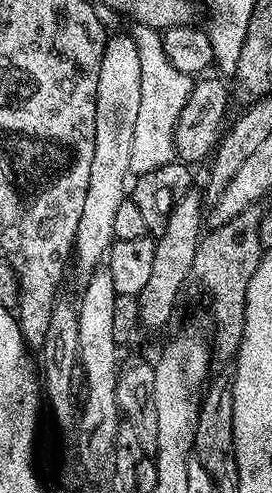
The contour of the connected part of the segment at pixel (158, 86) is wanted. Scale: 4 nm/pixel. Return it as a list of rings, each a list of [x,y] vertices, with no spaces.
[[[135,24],[132,36],[136,43],[136,51],[140,53],[140,116],[136,118],[136,131],[132,131],[132,163],[130,173],[141,175],[148,171],[156,171],[156,167],[164,167],[175,160],[174,132],[180,119],[180,111],[184,111],[184,103],[188,103],[188,95],[192,93],[195,78],[189,73],[182,73],[166,56],[166,48],[162,42],[162,33],[151,25]]]

